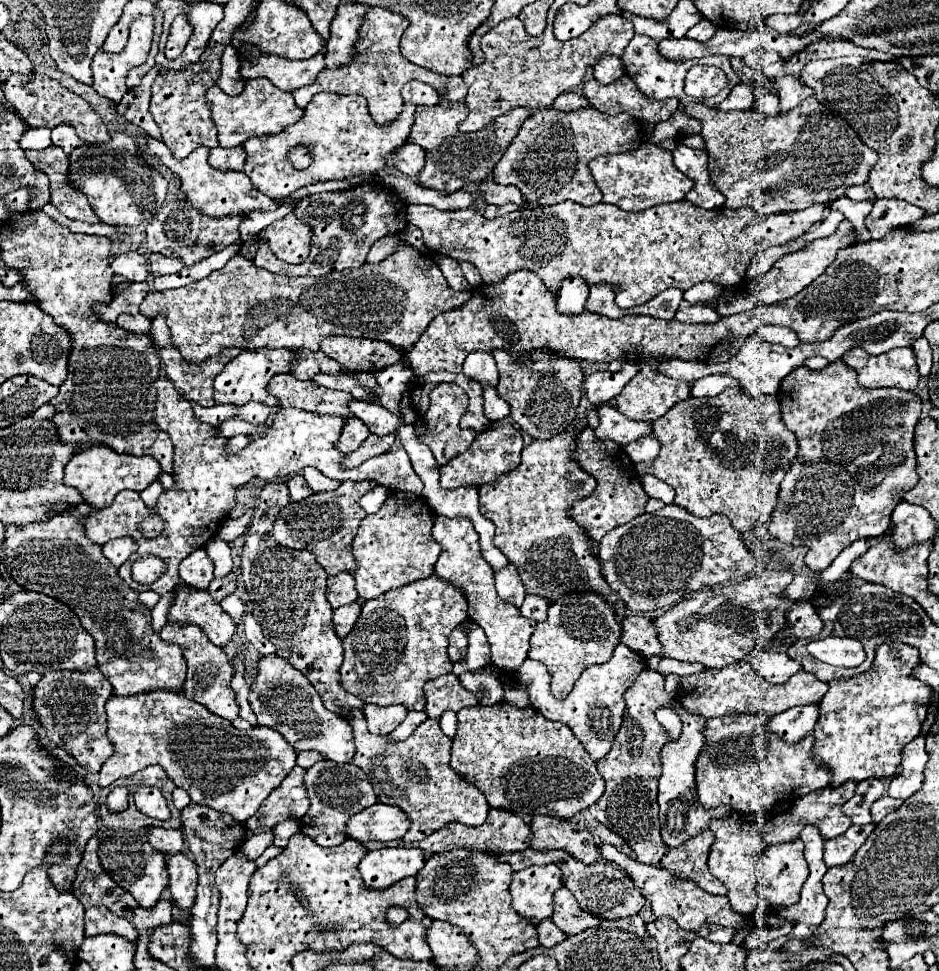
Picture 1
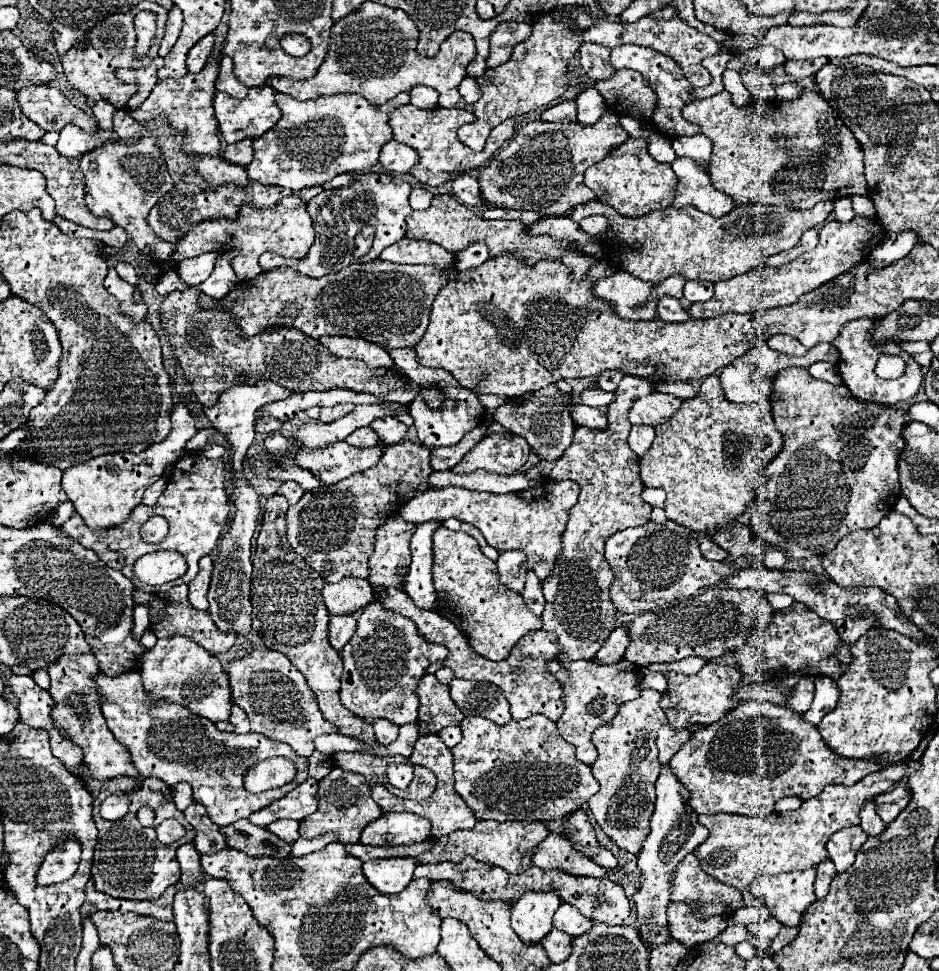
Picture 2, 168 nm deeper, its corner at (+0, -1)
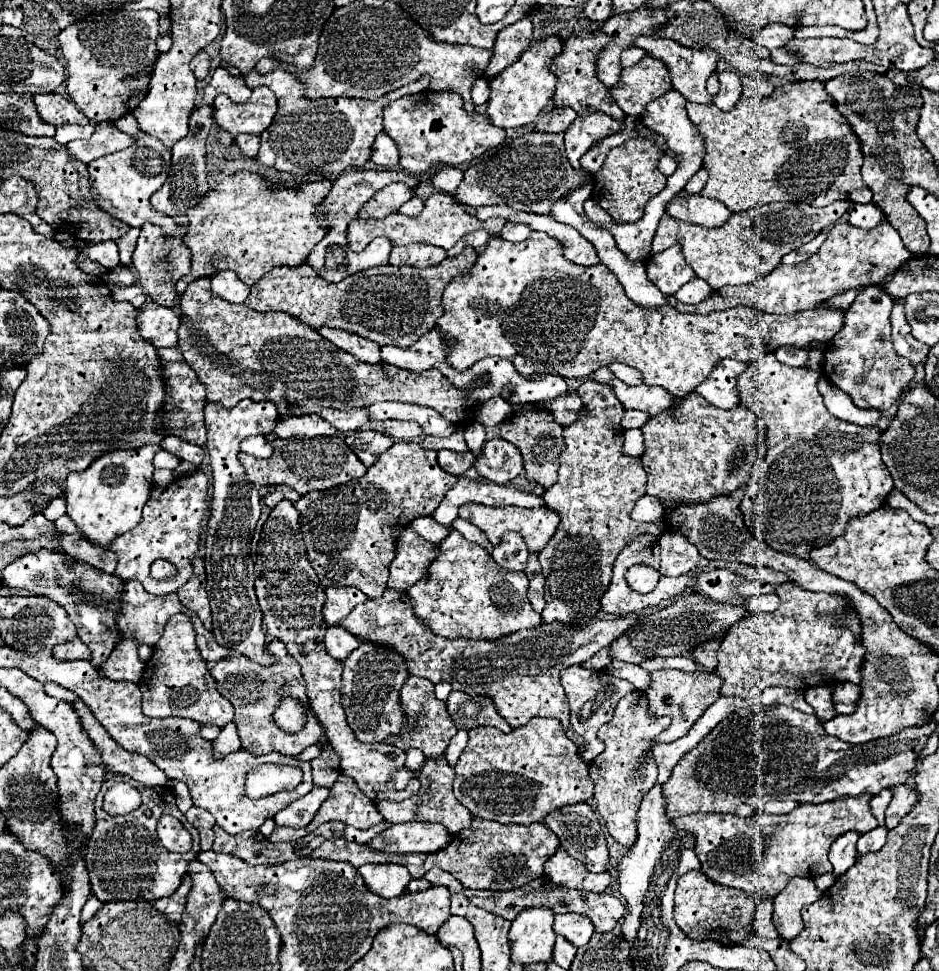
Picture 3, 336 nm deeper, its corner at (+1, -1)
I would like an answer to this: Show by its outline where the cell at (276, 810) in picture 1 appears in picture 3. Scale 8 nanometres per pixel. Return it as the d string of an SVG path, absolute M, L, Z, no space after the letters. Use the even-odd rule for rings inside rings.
M314 787L308 795L304 795L302 799L298 799L296 803L284 807L280 813L276 813L274 821L280 827L292 827L292 829L300 829L304 825L308 825L314 817L314 813L320 809L322 801L328 799L330 789L324 787Z

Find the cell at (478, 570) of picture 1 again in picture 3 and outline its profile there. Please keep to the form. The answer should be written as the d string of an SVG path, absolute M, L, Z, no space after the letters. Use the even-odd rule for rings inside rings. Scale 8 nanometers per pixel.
M452 533L440 543L438 559L428 567L428 577L408 589L412 611L432 633L456 639L498 639L520 629L542 623L526 597L528 579L524 573L500 569L488 551L466 541L460 533Z

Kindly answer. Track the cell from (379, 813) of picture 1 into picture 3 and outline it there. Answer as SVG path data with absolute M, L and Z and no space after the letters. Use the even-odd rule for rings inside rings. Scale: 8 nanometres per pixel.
M396 823L376 835L368 847L384 853L436 853L452 841L452 835L438 823Z

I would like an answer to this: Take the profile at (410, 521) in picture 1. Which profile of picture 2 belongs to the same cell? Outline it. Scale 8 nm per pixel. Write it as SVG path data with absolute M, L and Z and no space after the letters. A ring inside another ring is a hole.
M399 515L387 517L387 521L377 527L373 555L369 559L369 585L373 589L401 589L403 577L409 573L411 549L409 541L415 533L415 525L403 521Z

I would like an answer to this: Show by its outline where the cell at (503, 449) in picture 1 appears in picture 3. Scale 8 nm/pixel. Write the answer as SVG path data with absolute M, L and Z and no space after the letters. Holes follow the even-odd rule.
M504 439L486 441L482 455L474 463L476 471L492 483L506 485L522 473L522 455L516 445Z

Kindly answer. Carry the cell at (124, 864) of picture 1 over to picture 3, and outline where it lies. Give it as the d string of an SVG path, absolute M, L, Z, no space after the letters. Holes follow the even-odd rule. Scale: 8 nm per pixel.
M130 777L124 779L108 779L102 785L102 791L96 797L96 827L92 831L92 835L88 837L86 849L84 849L84 861L86 861L86 869L90 873L90 885L92 885L92 893L102 901L158 901L162 897L172 895L184 875L188 873L188 861L192 861L198 855L198 835L194 835L194 847L180 855L180 853L170 853L168 849L164 849L156 837L156 817L162 817L166 813L164 807L160 807L158 813L158 805L176 805L172 793L168 791L168 787L148 787L148 785L140 785L136 781L132 781ZM116 781L126 781L138 789L142 789L142 805L122 817L110 817L108 813L102 811L102 797L104 793L116 783ZM152 809L152 817L146 817L144 811ZM158 813L158 815L156 815Z

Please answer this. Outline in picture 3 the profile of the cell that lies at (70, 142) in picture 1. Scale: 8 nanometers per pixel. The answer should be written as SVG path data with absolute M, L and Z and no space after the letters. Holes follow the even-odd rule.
M98 123L96 133L90 139L86 139L82 143L72 141L72 143L68 143L68 149L74 157L78 157L78 161L88 165L90 161L94 161L98 157L104 157L104 155L110 155L114 151L126 149L132 143L134 143L132 137L118 131L112 123Z

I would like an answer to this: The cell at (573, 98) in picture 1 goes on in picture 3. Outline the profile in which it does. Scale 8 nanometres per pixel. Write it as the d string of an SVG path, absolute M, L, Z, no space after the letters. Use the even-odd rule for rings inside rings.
M562 107L562 109L552 109L550 113L542 115L536 125L534 131L544 131L544 133L564 133L568 129L568 125L576 119L578 115L570 109L570 107Z

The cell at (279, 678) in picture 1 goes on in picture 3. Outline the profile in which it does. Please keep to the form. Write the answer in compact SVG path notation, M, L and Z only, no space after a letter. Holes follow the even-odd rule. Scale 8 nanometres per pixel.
M274 639L274 641L268 643L268 651L278 657L276 665L260 667L258 663L250 661L244 655L234 655L234 657L224 657L222 661L218 661L210 669L210 675L214 677L216 689L220 691L220 695L226 697L234 705L234 711L236 711L234 723L238 727L238 735L240 735L242 747L246 751L250 751L252 755L266 755L266 753L276 751L276 753L282 753L282 755L296 757L308 745L314 745L316 741L322 741L324 739L324 729L322 729L322 725L318 723L318 719L314 717L312 711L308 711L308 721L306 721L304 729L296 735L286 733L286 731L276 727L276 723L272 719L272 711L280 703L280 687L282 685L288 685L290 695L296 697L304 707L308 707L308 697L306 697L306 683L302 679L300 665L292 655L288 655L286 645L280 639Z

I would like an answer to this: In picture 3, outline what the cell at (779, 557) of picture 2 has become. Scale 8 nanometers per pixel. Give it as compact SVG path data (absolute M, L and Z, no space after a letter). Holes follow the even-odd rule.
M792 583L778 585L776 595L780 597L780 605L776 611L746 615L724 637L718 651L716 667L716 673L722 677L720 695L754 699L768 687L790 687L804 691L814 685L836 685L846 681L860 683L860 665L864 665L864 647L860 645L862 629L860 617L856 617L856 611L852 609L852 605L848 605L846 597L834 593L804 591Z

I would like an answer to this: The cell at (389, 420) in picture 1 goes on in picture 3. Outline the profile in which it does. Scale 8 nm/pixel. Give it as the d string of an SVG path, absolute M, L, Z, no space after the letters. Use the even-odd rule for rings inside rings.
M384 421L382 427L384 427L384 433L390 437L396 437L396 441L412 441L422 435L420 425L412 421Z

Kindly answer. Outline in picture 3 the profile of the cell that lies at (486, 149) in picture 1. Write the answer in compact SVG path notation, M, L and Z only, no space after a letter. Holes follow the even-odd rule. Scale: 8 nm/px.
M416 93L392 101L384 107L384 131L392 137L400 153L404 171L418 175L428 173L436 165L460 165L484 151L500 145L506 131L494 127L484 113L464 111L464 101L458 93Z

